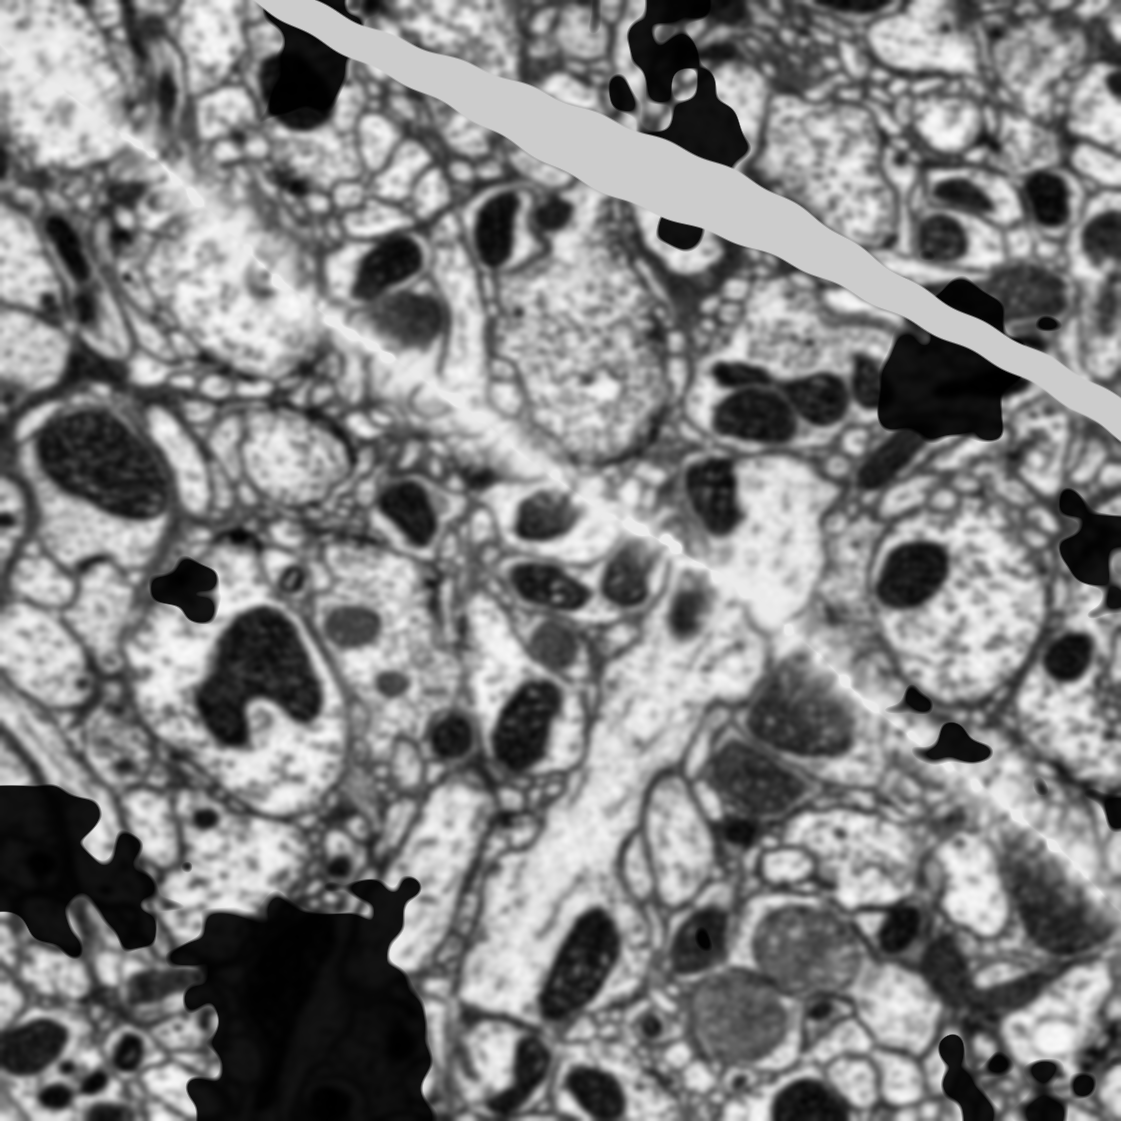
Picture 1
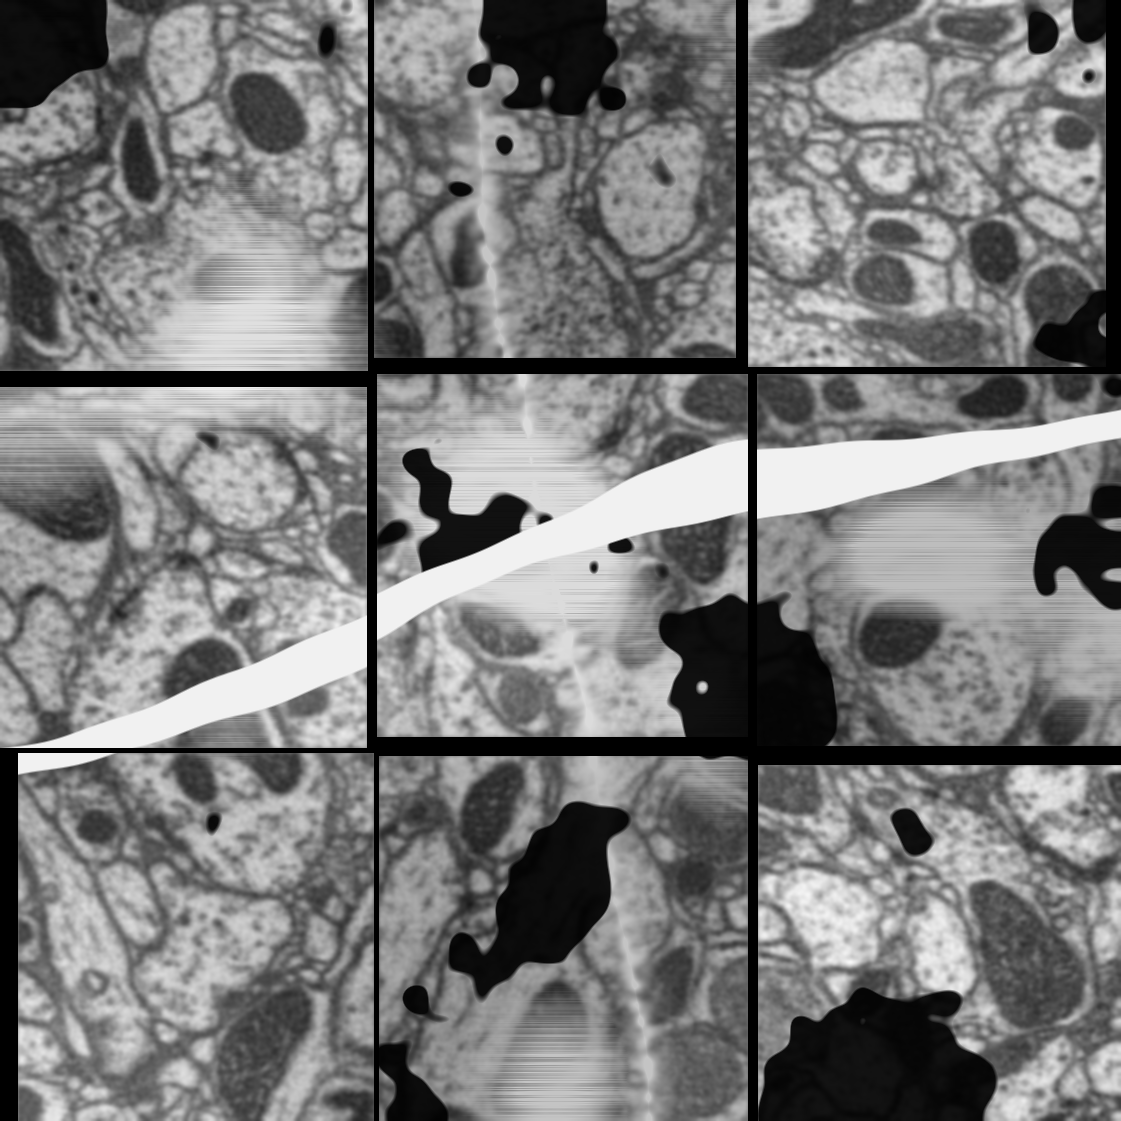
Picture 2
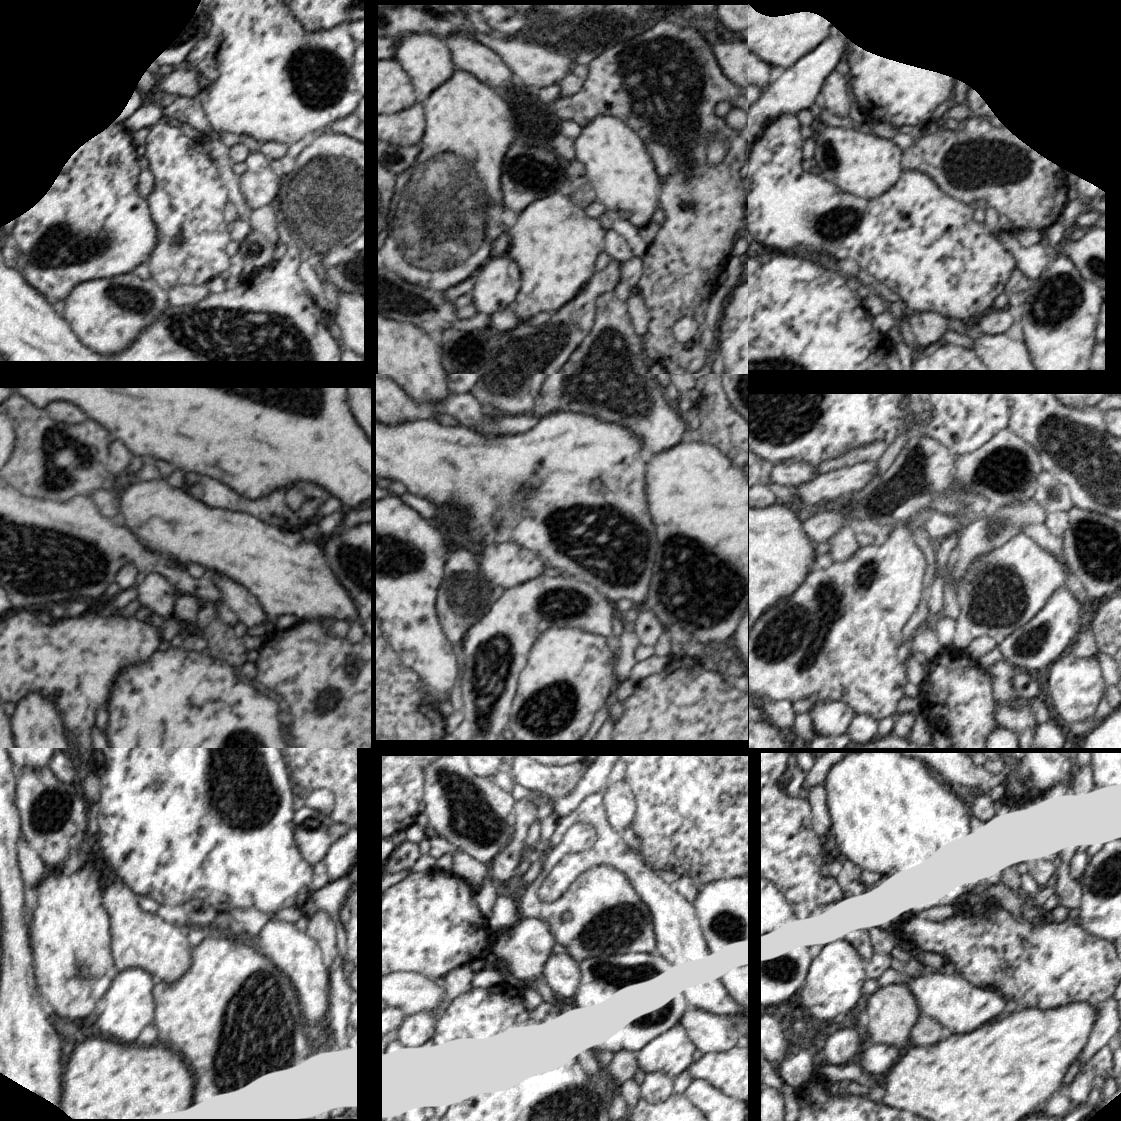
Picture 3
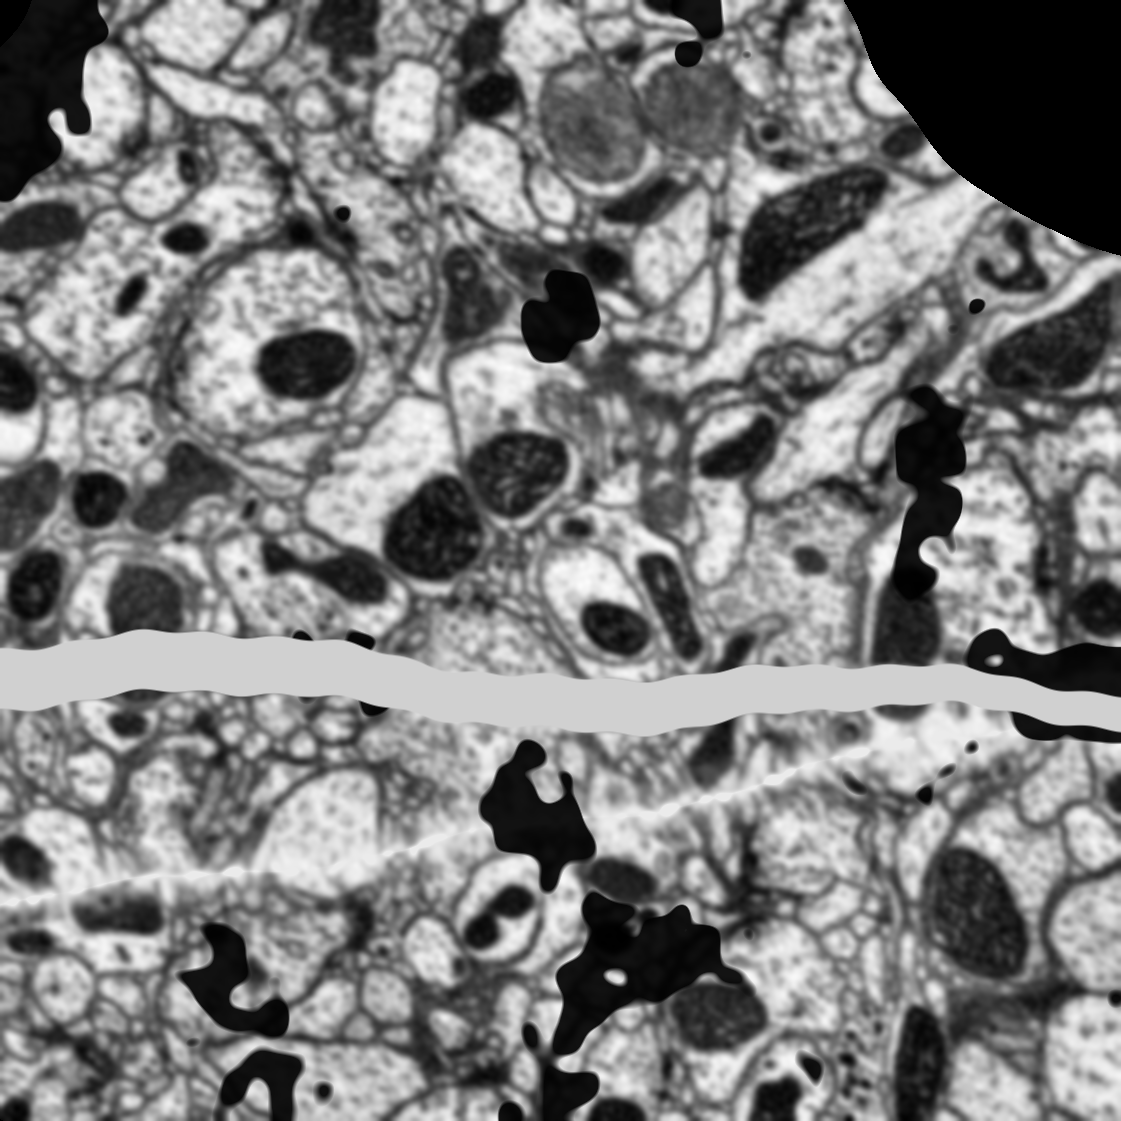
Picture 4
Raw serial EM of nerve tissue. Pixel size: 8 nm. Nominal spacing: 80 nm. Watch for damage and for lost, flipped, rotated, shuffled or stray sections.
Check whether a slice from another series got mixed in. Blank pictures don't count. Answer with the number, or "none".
none

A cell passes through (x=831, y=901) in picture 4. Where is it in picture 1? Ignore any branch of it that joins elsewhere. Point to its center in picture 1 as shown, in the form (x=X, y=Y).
(x=223, y=445)

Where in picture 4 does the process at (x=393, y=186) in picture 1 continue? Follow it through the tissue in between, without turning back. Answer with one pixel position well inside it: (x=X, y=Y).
(x=549, y=1022)

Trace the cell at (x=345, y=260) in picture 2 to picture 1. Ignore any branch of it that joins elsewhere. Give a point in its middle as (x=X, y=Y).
(x=375, y=220)

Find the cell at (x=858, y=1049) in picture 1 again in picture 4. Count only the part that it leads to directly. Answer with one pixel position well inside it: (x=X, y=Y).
(x=606, y=33)

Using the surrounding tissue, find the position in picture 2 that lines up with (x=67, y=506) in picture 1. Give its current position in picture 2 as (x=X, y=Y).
(x=6, y=528)

